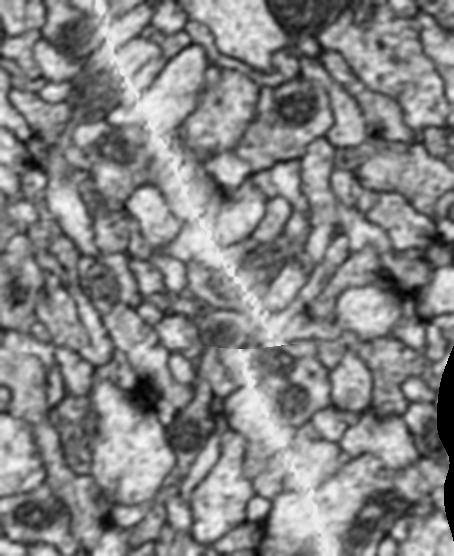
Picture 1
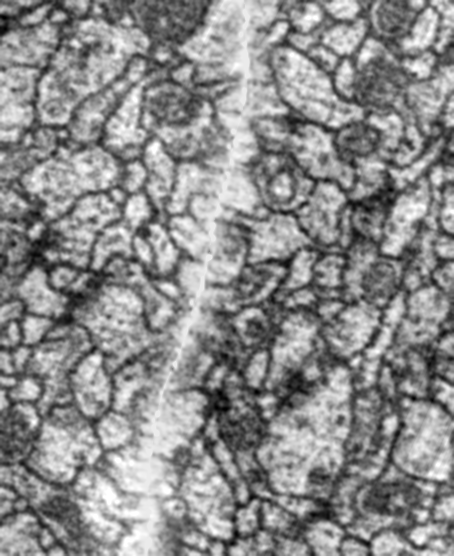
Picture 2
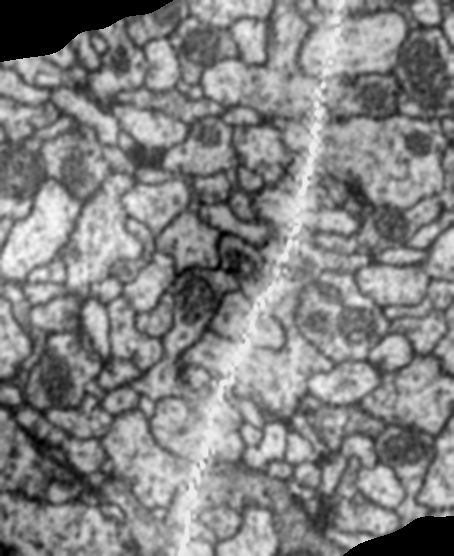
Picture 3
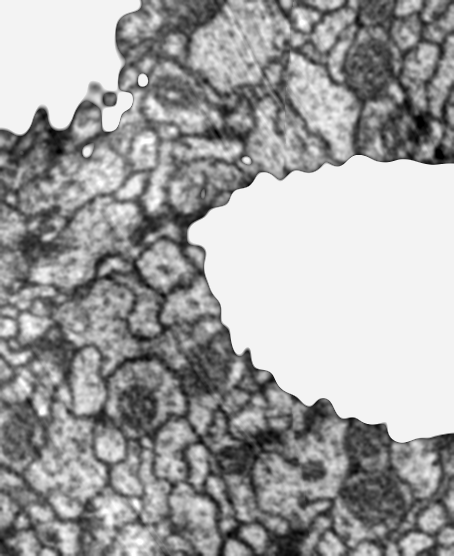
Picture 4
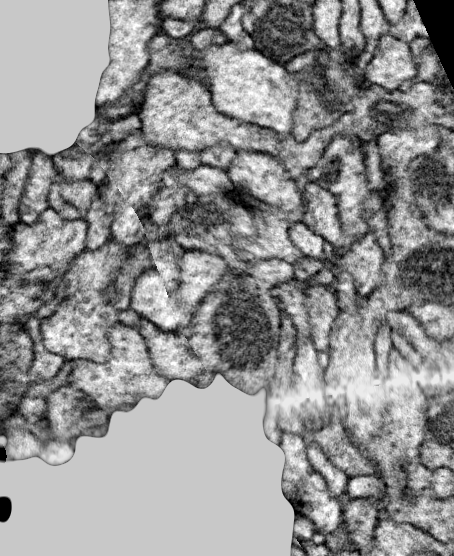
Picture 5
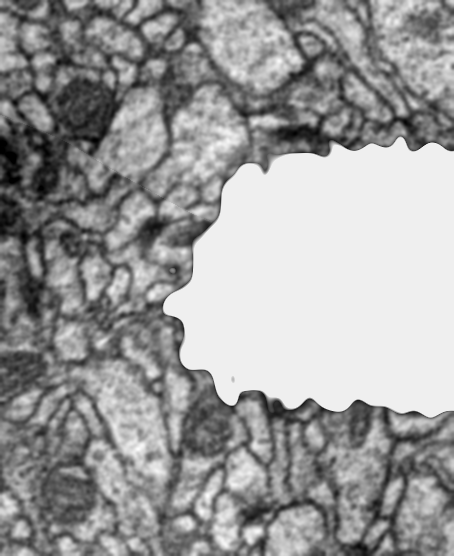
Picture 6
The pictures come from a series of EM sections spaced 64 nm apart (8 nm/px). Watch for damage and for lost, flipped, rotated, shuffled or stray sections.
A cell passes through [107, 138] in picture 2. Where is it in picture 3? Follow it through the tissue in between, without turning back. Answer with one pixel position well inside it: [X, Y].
[88, 420]

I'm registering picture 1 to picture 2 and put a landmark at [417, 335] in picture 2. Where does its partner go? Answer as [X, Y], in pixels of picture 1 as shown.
[66, 339]

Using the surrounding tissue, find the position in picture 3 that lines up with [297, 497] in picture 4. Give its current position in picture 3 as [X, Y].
[418, 157]

